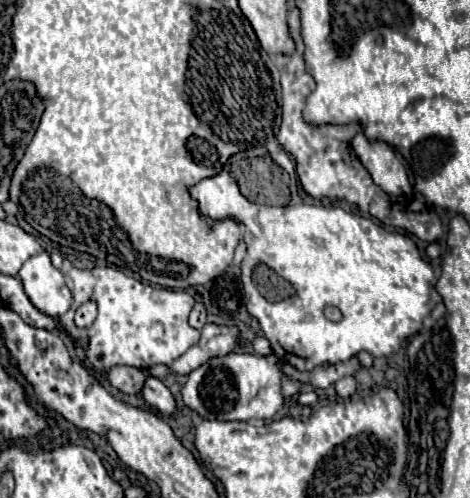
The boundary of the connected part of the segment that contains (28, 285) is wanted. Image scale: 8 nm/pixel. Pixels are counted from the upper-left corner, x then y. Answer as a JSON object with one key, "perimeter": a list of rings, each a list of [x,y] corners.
{"perimeter":[[[49,253],[31,257],[19,271],[25,293],[31,303],[51,317],[61,317],[69,311],[69,287],[59,269],[51,265]]]}

